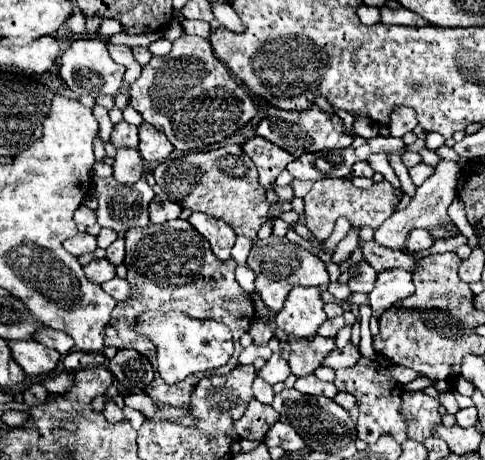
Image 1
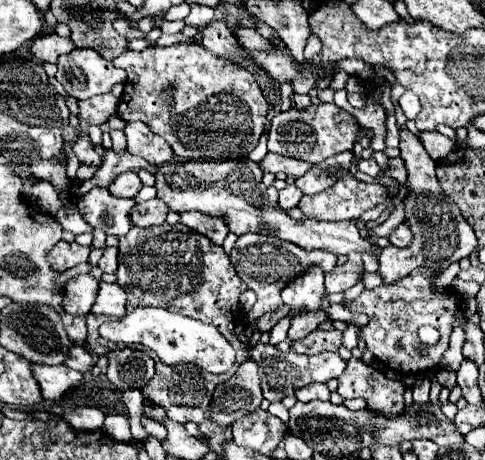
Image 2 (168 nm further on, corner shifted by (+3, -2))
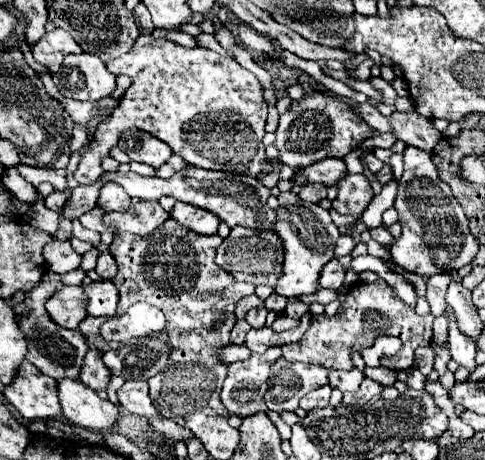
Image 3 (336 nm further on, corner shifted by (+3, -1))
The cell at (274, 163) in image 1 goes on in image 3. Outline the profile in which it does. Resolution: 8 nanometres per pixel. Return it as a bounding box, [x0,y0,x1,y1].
[301,159,347,185]

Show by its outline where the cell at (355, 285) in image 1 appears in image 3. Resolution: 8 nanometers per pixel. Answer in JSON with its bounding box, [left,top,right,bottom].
[317,259,345,291]

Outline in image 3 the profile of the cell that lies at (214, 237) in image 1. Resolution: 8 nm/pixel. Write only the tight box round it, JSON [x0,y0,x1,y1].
[171,203,219,235]

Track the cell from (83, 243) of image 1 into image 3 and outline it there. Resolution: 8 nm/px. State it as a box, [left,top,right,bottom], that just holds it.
[43,241,81,273]

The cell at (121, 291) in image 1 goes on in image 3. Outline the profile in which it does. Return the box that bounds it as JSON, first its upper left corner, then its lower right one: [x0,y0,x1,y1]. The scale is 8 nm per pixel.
[83,281,119,317]

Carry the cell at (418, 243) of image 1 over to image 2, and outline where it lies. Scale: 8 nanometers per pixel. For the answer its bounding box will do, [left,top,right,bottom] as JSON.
[389,224,413,248]

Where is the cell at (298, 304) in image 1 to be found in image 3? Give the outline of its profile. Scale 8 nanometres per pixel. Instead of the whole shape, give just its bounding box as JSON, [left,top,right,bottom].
[273,191,339,297]

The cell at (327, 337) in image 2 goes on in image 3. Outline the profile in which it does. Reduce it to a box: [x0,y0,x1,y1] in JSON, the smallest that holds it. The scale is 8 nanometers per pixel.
[283,279,433,371]

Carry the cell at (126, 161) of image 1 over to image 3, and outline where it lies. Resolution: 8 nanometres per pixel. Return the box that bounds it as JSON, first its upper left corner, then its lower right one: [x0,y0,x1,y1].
[97,183,131,213]

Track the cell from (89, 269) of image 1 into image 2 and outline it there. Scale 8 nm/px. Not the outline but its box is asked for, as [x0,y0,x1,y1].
[65,272,101,314]

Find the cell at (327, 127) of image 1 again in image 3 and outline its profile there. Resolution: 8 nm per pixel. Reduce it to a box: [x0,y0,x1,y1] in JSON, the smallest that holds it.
[275,93,373,171]

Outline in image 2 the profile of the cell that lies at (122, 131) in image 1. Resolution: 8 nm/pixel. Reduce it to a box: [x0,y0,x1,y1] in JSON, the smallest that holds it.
[73,148,158,196]

